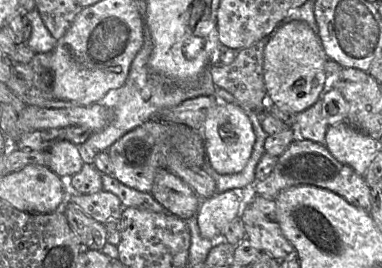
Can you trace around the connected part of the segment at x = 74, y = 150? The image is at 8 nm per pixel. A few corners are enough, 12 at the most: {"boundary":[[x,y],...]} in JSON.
{"boundary":[[68,140],[49,150],[49,168],[68,180],[84,166],[81,147]]}

